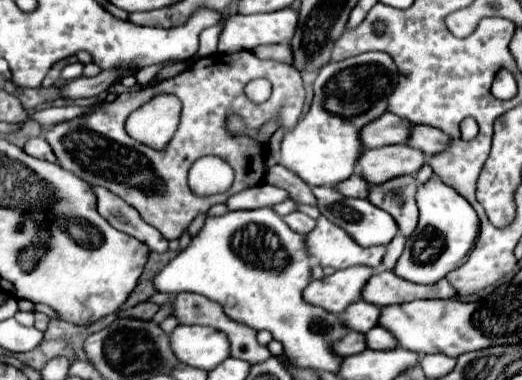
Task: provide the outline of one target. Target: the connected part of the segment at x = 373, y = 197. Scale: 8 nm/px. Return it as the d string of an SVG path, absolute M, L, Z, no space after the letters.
M402 176L370 188L368 200L386 210L398 224L402 236L410 236L418 222L418 206L414 200L418 182L414 176Z

